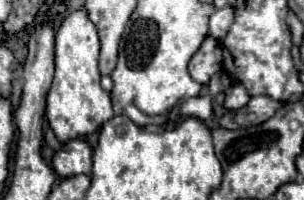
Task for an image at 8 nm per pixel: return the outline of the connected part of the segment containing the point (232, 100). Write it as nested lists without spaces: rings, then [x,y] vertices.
[[[234,83],[230,85],[230,89],[226,89],[226,99],[224,99],[224,107],[228,111],[236,111],[236,109],[242,109],[246,103],[248,103],[248,93],[246,89],[242,89],[242,85]]]

